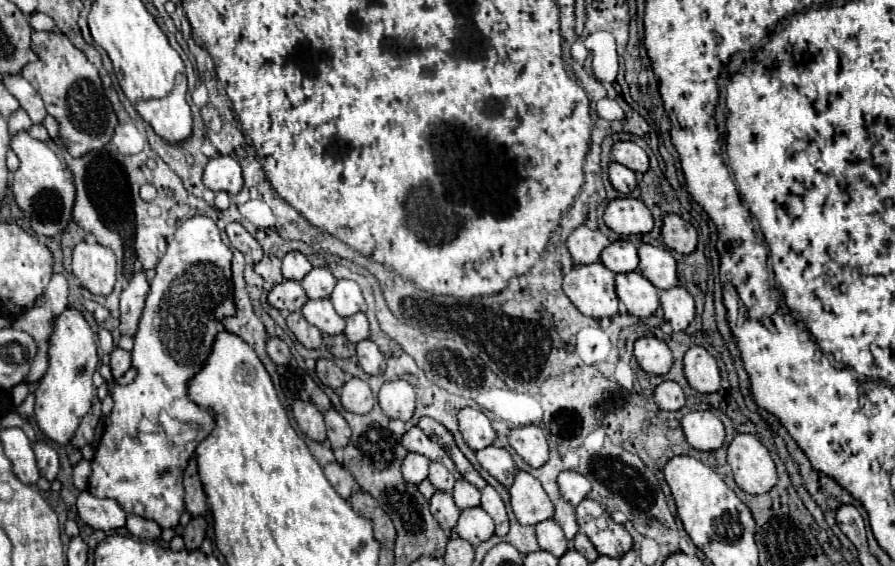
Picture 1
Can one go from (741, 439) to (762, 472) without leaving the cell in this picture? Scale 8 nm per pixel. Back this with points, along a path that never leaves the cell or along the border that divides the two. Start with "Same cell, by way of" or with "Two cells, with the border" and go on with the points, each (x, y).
Same cell, by way of (752, 450)

